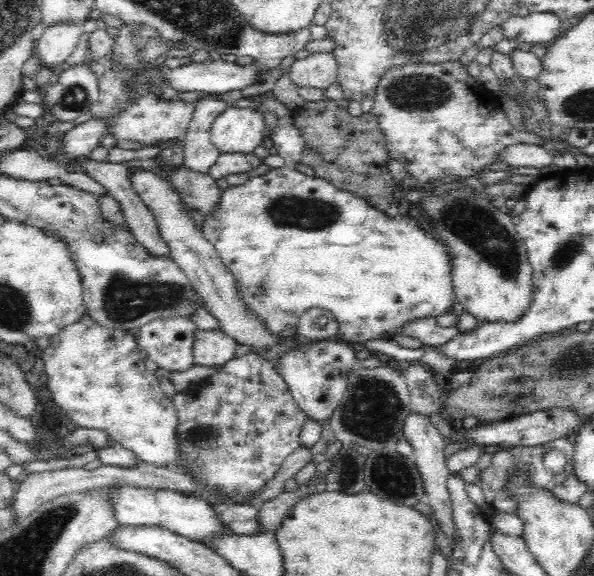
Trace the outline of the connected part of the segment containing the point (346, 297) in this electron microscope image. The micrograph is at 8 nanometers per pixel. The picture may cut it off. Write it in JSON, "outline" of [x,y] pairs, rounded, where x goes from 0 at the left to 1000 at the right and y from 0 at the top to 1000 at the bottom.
{"outline":[[[458,158],[441,165],[441,181],[449,191],[460,194],[466,203],[466,224],[451,231],[451,247],[468,259],[466,267],[480,280],[480,285],[468,293],[456,293],[455,299],[439,306],[421,306],[411,319],[399,323],[384,323],[370,342],[370,363],[362,372],[350,375],[340,391],[338,405],[342,411],[362,431],[370,443],[370,451],[387,467],[391,477],[397,481],[402,493],[402,510],[416,531],[431,540],[455,576],[470,585],[492,585],[502,578],[500,561],[503,550],[522,535],[539,535],[556,542],[567,557],[571,575],[567,576],[569,592],[582,599],[598,599],[599,595],[613,597],[625,590],[646,590],[657,587],[663,578],[677,575],[677,569],[699,554],[714,554],[719,550],[737,550],[754,540],[768,538],[766,535],[766,497],[761,488],[766,469],[766,453],[761,451],[758,429],[747,420],[741,405],[717,405],[710,391],[697,380],[687,377],[680,365],[680,377],[653,377],[650,370],[636,361],[626,361],[620,349],[599,340],[596,333],[586,333],[577,326],[569,326],[564,319],[549,311],[535,307],[525,309],[508,302],[498,293],[498,286],[507,280],[507,269],[512,262],[512,247],[507,229],[493,215],[492,193],[465,172]]]}

